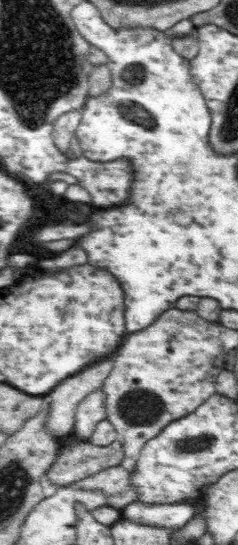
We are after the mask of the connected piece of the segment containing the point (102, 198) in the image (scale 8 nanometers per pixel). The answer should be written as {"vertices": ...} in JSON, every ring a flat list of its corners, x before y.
{"vertices":[[83,158,75,168,77,174,71,176,90,192,95,206,109,208,109,204,121,204,125,200,125,192,129,192,129,164,105,164]]}

